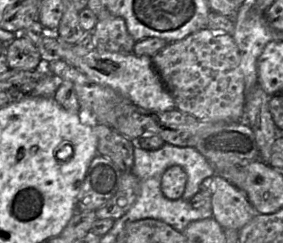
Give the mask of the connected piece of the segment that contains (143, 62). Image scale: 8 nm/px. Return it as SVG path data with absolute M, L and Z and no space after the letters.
M43 28L42 34L42 38L57 39L60 46L60 60L64 60L82 72L91 82L112 88L133 105L153 111L168 111L176 107L173 96L161 80L151 57L146 55L136 56L132 52L118 53L99 49L89 51L78 44L72 45L64 42L58 37L57 30Z

